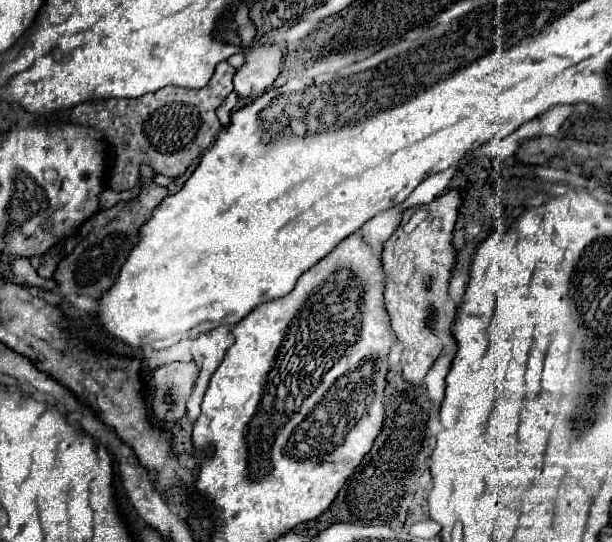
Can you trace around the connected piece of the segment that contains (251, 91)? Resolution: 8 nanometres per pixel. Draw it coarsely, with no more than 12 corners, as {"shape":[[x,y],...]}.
{"shape":[[264,44],[234,74],[238,96],[256,98],[276,80],[282,52]]}

